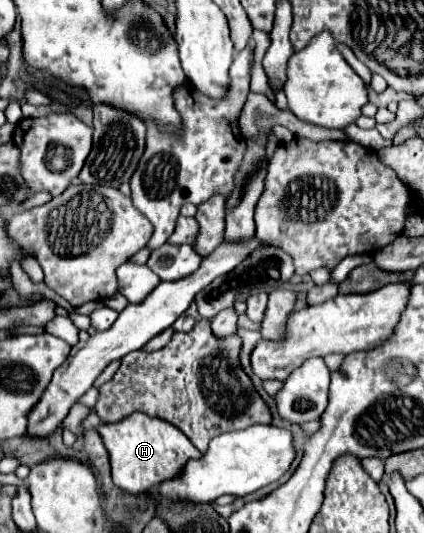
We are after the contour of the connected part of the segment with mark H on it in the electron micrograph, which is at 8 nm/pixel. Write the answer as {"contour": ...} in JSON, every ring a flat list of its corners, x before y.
{"contour":[[131,413,123,421,103,423,97,427,97,431,103,437,103,445,109,453,113,483,131,495,143,493,145,489,179,475,187,459,201,457,201,451,195,449,183,431,169,421,149,417,145,413]]}

